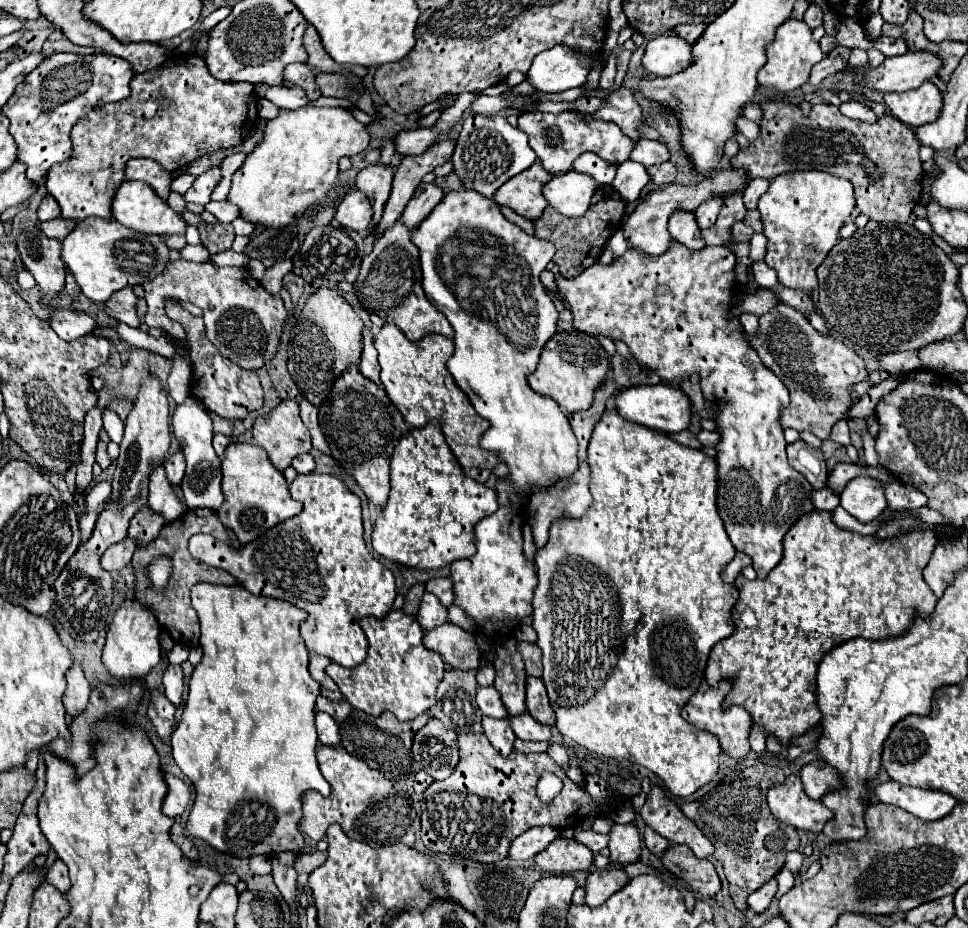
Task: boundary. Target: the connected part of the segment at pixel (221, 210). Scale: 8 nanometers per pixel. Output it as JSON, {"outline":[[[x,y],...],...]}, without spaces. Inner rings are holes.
{"outline":[[[209,202],[209,204],[205,204],[205,210],[209,210],[213,216],[217,216],[217,220],[221,222],[221,224],[231,224],[237,216],[239,216],[239,212],[237,212],[237,208],[233,208],[229,202]]]}

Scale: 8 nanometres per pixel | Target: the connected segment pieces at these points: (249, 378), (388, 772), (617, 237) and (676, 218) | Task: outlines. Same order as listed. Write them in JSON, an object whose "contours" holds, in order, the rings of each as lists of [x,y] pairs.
{"contours":[[[[165,300],[165,312],[171,320],[177,320],[183,324],[189,340],[189,354],[193,362],[193,380],[191,380],[191,394],[199,398],[207,410],[223,416],[223,418],[245,418],[249,412],[263,406],[263,390],[259,384],[257,374],[241,370],[237,364],[231,364],[225,360],[215,345],[211,344],[205,336],[205,326],[202,317],[189,314],[183,306],[179,306],[175,300]]],[[[353,710],[341,724],[339,724],[339,734],[341,734],[341,746],[363,760],[369,768],[381,772],[383,778],[387,780],[405,780],[411,774],[411,740],[413,736],[428,722],[423,714],[412,721],[401,722],[397,720],[395,714],[383,712],[381,716],[371,716],[359,710]]],[[[615,232],[615,234],[609,238],[607,246],[609,246],[609,250],[611,250],[615,256],[623,256],[623,252],[627,250],[627,240],[621,238],[621,232]]],[[[675,210],[669,218],[669,234],[679,240],[681,244],[685,244],[691,250],[699,250],[705,246],[705,242],[701,240],[699,234],[699,226],[695,222],[693,212],[687,210]]]]}

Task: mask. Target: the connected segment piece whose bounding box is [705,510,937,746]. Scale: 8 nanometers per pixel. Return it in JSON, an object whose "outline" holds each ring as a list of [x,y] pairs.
{"outline":[[[813,510],[785,534],[785,554],[775,570],[763,580],[747,580],[741,574],[735,578],[739,588],[739,602],[733,608],[735,632],[717,642],[709,654],[705,680],[717,686],[723,680],[733,680],[723,706],[743,706],[749,710],[753,724],[761,726],[767,736],[775,736],[781,746],[805,734],[819,724],[821,712],[815,702],[815,676],[821,658],[851,638],[885,640],[907,632],[917,616],[929,618],[937,598],[923,580],[923,570],[931,560],[937,538],[929,530],[911,532],[893,540],[875,540],[875,536],[861,536],[843,530],[831,522],[831,512]]]}

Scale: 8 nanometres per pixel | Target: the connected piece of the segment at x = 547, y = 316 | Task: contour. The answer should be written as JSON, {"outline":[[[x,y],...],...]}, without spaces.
{"outline":[[[461,190],[461,192],[447,192],[445,198],[435,206],[435,210],[421,222],[421,228],[417,228],[417,232],[411,232],[411,240],[413,244],[417,244],[419,252],[421,252],[421,270],[423,270],[423,288],[425,288],[425,294],[427,298],[435,304],[435,308],[439,312],[443,312],[447,316],[447,320],[451,322],[453,330],[455,330],[455,354],[447,360],[447,368],[451,372],[451,376],[455,378],[457,386],[469,396],[473,408],[479,412],[479,416],[483,416],[485,420],[489,420],[491,428],[483,434],[479,446],[483,450],[489,450],[493,452],[501,462],[507,464],[509,468],[509,474],[505,478],[501,478],[497,482],[497,500],[499,500],[499,510],[491,516],[485,516],[477,526],[475,526],[475,548],[477,552],[469,558],[463,558],[463,560],[457,560],[451,564],[451,582],[453,582],[453,592],[455,592],[455,600],[453,604],[459,606],[461,610],[465,610],[465,614],[473,620],[473,624],[477,626],[477,632],[479,634],[485,634],[485,636],[497,636],[499,634],[499,642],[505,640],[513,628],[517,628],[525,616],[533,614],[533,606],[531,606],[531,600],[533,600],[533,594],[535,594],[535,588],[539,584],[539,578],[537,578],[537,570],[535,570],[535,564],[529,562],[523,554],[523,526],[527,522],[527,502],[531,498],[531,494],[535,490],[541,490],[541,488],[549,488],[561,480],[567,480],[571,478],[575,472],[577,472],[577,440],[575,440],[575,434],[571,432],[571,426],[569,426],[569,420],[567,416],[561,412],[561,408],[557,406],[557,402],[553,402],[551,398],[543,398],[539,396],[537,392],[531,390],[529,382],[527,382],[527,374],[531,374],[535,368],[537,368],[537,362],[539,362],[539,356],[541,356],[541,350],[543,346],[547,344],[547,340],[555,334],[555,326],[557,326],[557,310],[555,310],[555,304],[551,300],[551,296],[545,294],[543,286],[541,286],[541,272],[545,270],[545,266],[551,262],[551,258],[555,256],[555,246],[549,242],[549,240],[543,240],[543,238],[537,238],[537,236],[531,236],[527,232],[523,232],[517,224],[509,222],[501,212],[499,212],[499,206],[495,200],[485,200],[485,196],[477,196],[477,192],[469,192],[469,190]]]}

